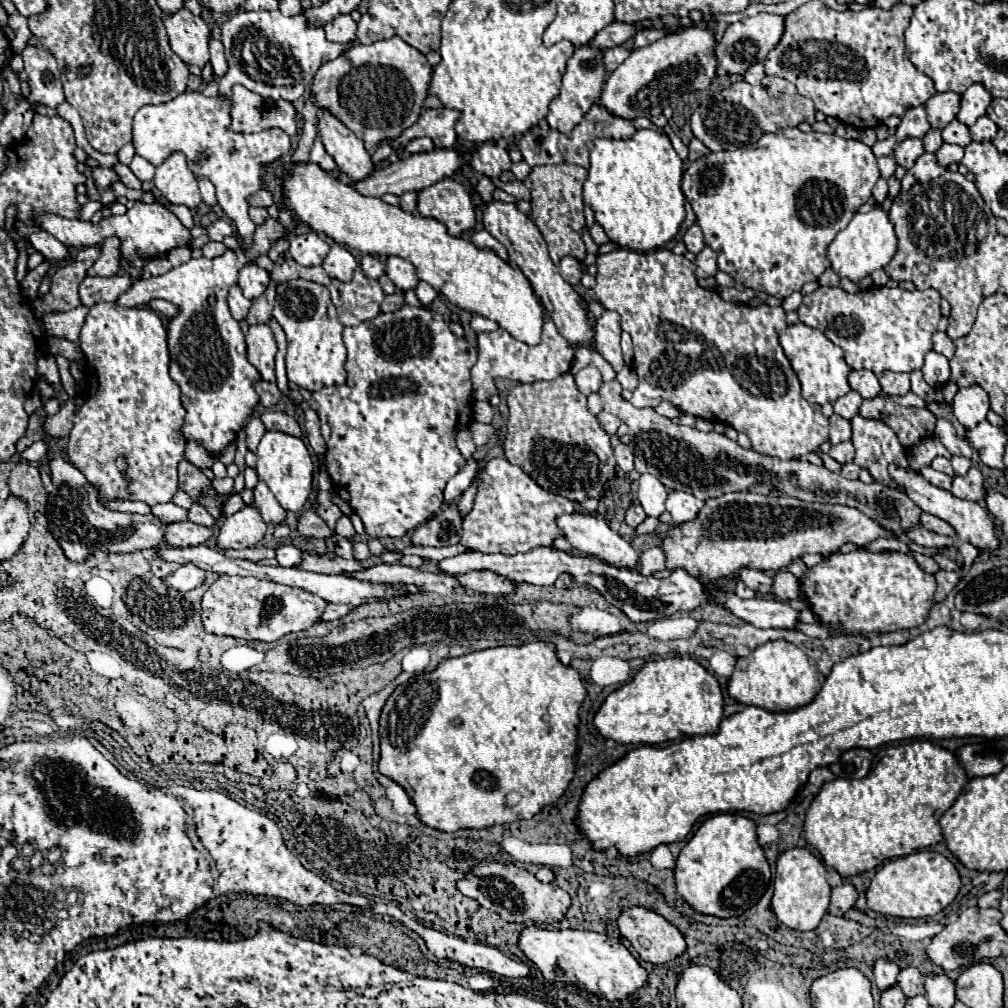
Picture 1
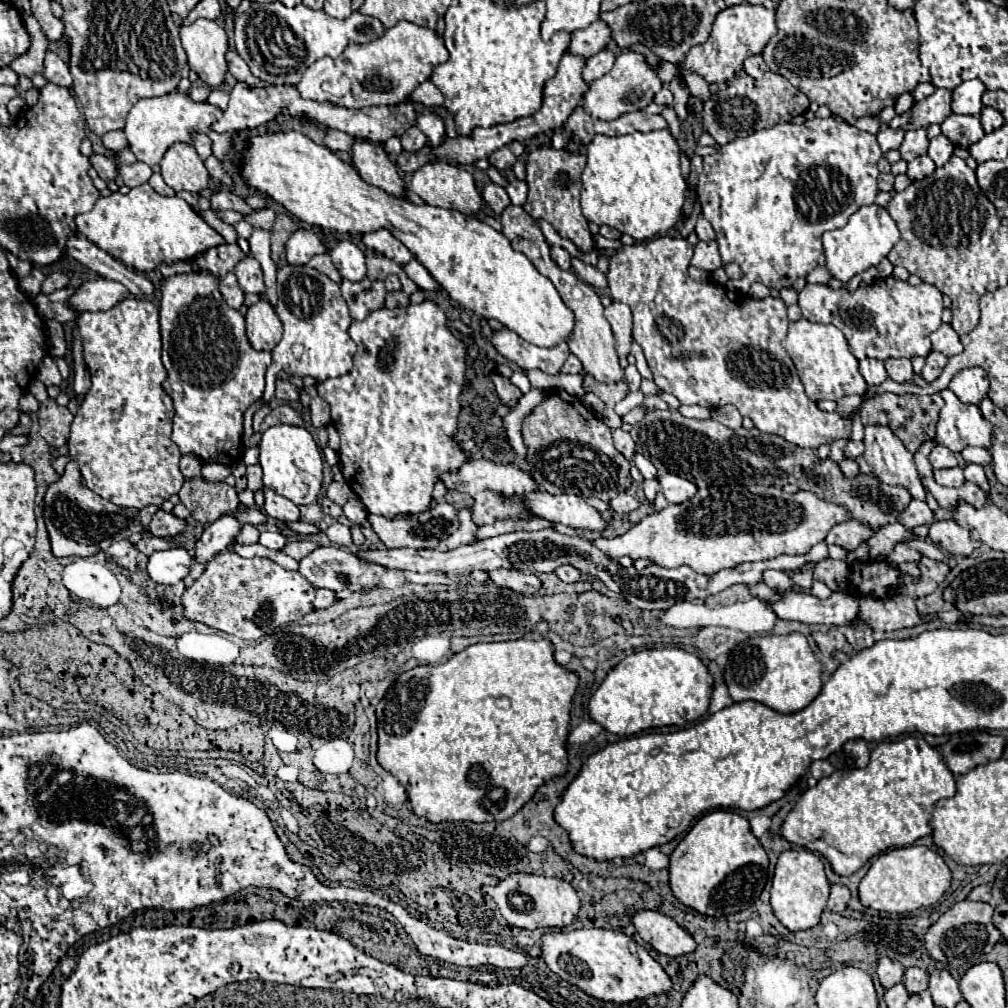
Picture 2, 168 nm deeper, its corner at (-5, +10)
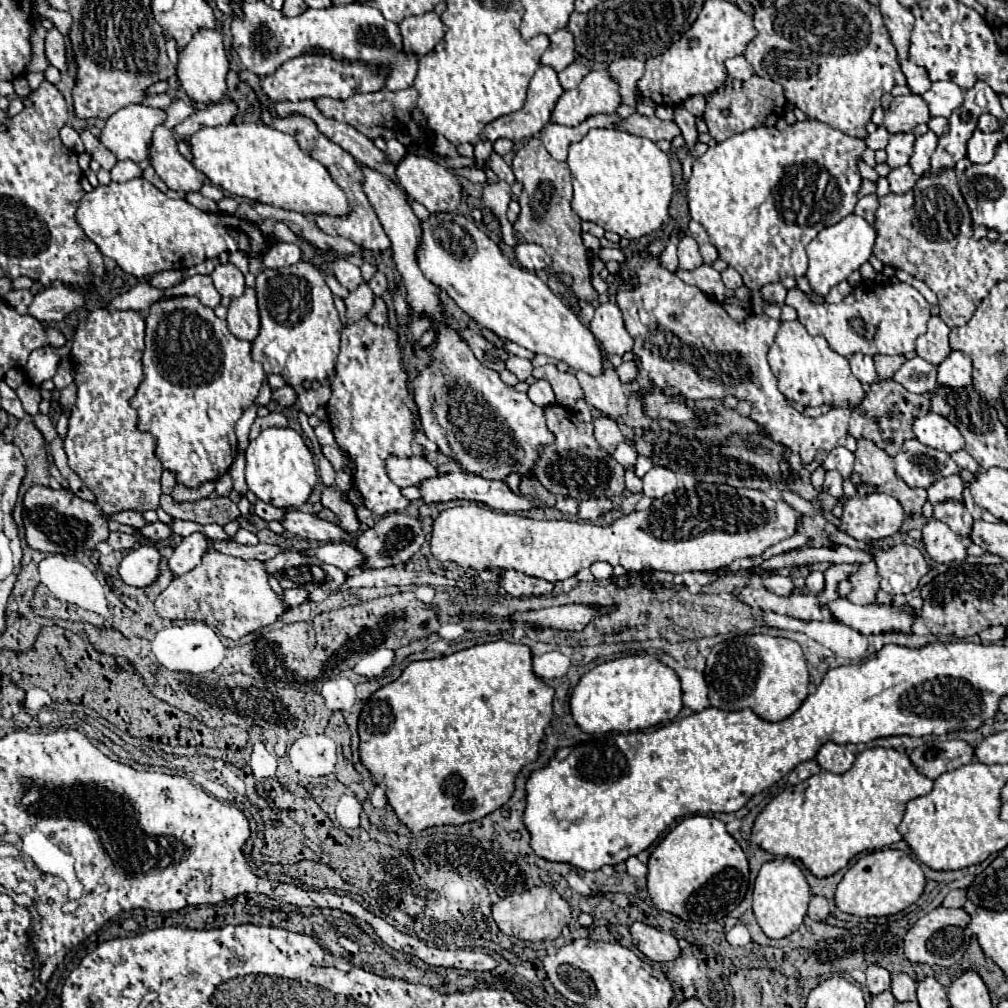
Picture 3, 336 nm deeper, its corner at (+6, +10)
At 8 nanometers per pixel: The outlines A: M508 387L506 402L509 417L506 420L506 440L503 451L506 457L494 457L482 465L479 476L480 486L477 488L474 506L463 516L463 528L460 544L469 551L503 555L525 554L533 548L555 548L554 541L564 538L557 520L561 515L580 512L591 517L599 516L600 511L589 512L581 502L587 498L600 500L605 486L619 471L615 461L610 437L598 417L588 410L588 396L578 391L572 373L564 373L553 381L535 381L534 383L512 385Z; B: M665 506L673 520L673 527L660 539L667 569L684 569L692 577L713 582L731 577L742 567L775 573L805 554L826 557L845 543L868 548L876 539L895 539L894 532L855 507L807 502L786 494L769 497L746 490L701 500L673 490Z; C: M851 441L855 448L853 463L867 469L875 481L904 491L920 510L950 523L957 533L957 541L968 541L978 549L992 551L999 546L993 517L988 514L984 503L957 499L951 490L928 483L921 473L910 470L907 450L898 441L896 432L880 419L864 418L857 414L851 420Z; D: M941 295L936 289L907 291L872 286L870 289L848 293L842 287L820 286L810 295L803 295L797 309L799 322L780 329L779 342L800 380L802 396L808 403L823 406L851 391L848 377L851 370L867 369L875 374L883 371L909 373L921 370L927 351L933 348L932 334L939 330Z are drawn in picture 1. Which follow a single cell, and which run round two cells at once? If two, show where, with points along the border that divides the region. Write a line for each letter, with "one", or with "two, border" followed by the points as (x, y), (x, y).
A: two, border (505, 458), (519, 466), (544, 489), (580, 502)
B: two, border (705, 500), (694, 518), (678, 525), (673, 525)
C: two, border (909, 470), (895, 462), (891, 462), (887, 466), (888, 475), (897, 487)
D: two, border (799, 322), (801, 321), (816, 327), (839, 346), (845, 362), (851, 369)

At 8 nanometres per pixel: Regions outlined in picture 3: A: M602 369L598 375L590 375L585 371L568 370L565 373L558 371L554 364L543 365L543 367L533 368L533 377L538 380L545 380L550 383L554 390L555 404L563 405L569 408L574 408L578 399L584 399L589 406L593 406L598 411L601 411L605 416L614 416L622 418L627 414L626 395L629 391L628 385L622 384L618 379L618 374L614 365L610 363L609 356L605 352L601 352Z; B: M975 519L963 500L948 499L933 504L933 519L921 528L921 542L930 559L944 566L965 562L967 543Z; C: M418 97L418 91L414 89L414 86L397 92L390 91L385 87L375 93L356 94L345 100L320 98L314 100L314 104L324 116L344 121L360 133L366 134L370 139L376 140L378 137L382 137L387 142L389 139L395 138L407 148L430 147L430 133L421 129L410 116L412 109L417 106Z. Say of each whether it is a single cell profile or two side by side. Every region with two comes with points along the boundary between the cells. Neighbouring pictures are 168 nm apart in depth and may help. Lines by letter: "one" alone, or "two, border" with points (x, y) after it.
A: two, border (573, 371), (581, 387), (583, 398)
B: two, border (933, 519), (942, 520), (966, 540)
C: one

